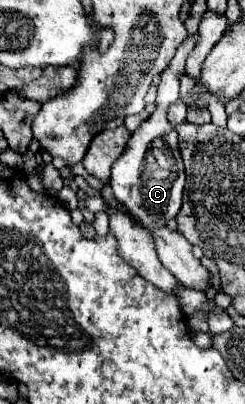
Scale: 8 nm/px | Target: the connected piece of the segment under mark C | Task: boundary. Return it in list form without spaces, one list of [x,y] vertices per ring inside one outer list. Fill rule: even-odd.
[[[199,33],[191,35],[191,41],[183,41],[177,49],[175,57],[167,65],[167,69],[161,73],[161,85],[155,101],[155,111],[147,121],[143,121],[133,133],[131,139],[125,145],[125,151],[121,153],[119,161],[113,163],[111,169],[111,189],[119,203],[123,203],[145,227],[157,229],[167,225],[169,219],[177,215],[181,209],[181,195],[185,185],[185,171],[183,171],[183,159],[179,151],[179,133],[175,125],[167,121],[167,109],[171,103],[179,99],[179,79],[185,75],[185,61],[189,53],[193,51],[195,43],[199,39]]]

